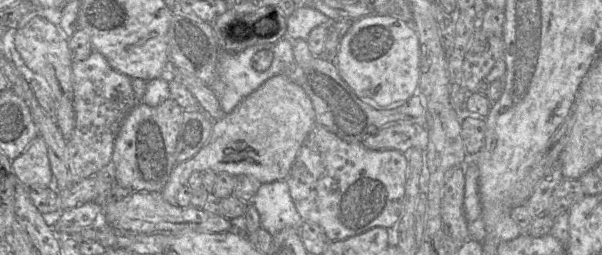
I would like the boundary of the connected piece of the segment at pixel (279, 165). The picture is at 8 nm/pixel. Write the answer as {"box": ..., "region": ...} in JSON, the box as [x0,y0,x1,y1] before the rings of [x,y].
{"box":[161,74,315,205],"region":[[[285,74],[273,76],[245,97],[232,112],[216,120],[206,144],[195,156],[175,166],[161,195],[166,202],[176,205],[179,190],[187,186],[188,178],[196,171],[246,175],[261,183],[285,180],[315,123],[313,104],[304,89]]]}

